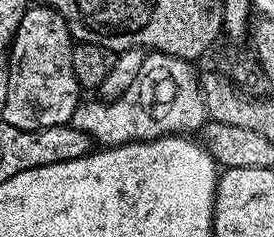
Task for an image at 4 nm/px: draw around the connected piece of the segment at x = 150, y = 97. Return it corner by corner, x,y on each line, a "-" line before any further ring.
152,50
144,54
137,78
121,97
99,103
80,102
70,126
81,129
81,133
101,145
139,143
142,139
159,139
162,135
198,132
208,122
207,106
200,76
195,76
191,67
194,66
186,59

